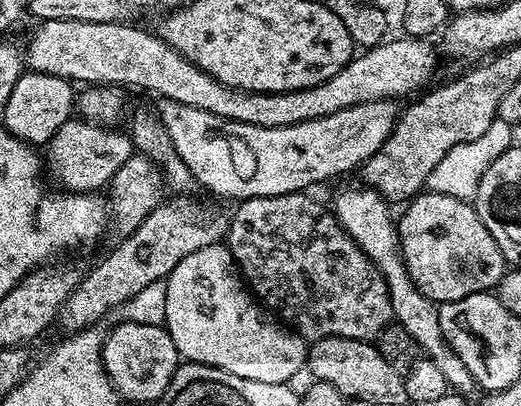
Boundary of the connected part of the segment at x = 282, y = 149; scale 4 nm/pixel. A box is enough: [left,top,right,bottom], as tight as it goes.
[154,99,398,200]

